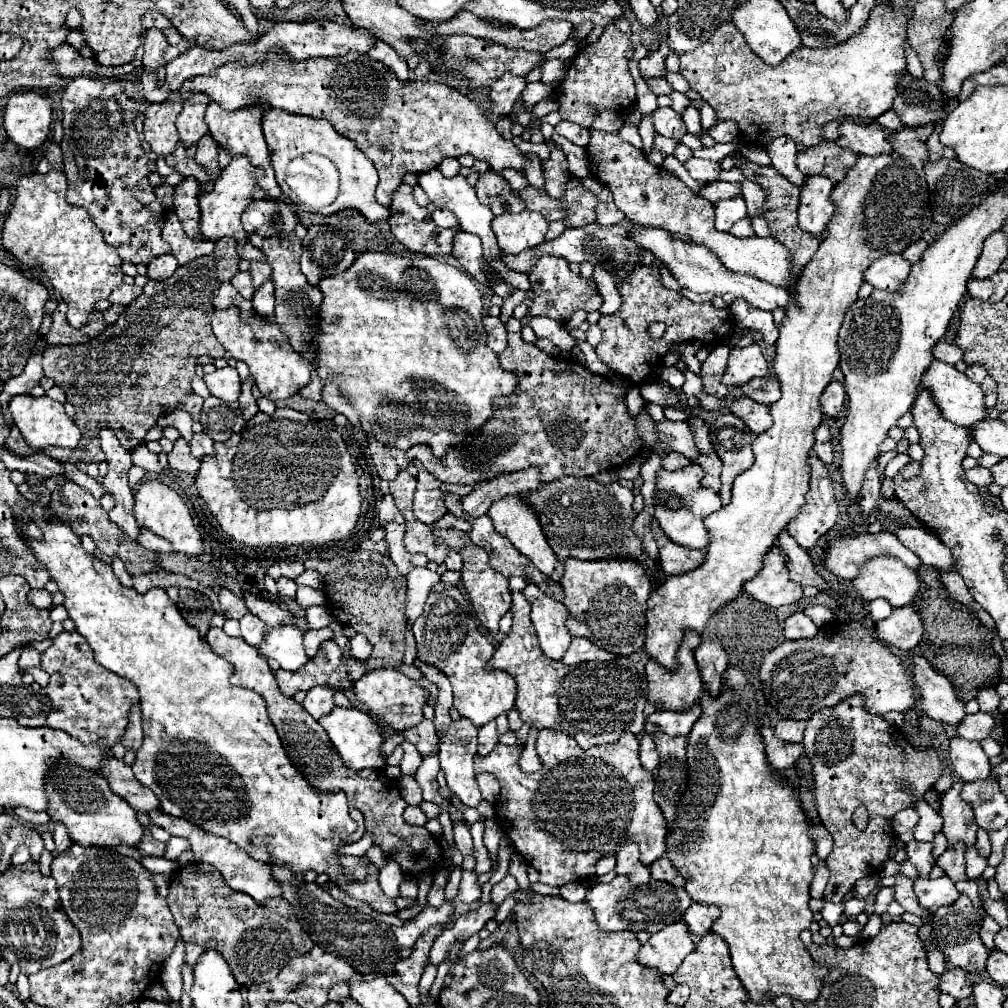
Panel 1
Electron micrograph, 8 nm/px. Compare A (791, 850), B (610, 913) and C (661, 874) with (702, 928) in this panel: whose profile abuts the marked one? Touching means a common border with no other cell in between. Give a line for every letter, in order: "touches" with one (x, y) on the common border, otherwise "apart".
A: touches (709, 905)
B: touches (685, 911)
C: apart

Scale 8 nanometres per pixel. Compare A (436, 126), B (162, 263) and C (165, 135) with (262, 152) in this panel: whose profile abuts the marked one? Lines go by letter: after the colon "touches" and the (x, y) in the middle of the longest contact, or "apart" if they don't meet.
A: touches (237, 109)
B: apart
C: apart

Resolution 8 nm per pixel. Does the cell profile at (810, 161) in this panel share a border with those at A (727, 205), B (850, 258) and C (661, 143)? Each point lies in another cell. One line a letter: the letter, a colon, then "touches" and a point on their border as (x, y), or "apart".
A: apart
B: touches (847, 169)
C: apart

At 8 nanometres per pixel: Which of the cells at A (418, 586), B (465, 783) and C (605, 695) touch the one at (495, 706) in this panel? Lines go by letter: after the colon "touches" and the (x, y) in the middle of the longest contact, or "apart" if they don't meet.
A: touches (422, 608)
B: touches (471, 722)
C: touches (505, 672)

